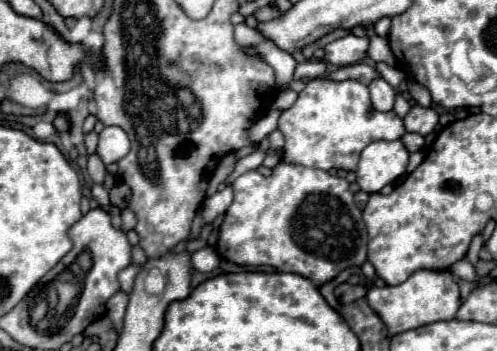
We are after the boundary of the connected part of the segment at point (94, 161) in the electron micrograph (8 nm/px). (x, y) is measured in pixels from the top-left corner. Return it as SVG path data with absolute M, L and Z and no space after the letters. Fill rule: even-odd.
M91 155L91 157L89 157L87 171L89 171L89 175L91 175L91 179L93 179L95 183L101 183L101 185L103 185L103 177L105 177L105 165L103 165L103 161L101 161L97 155Z

